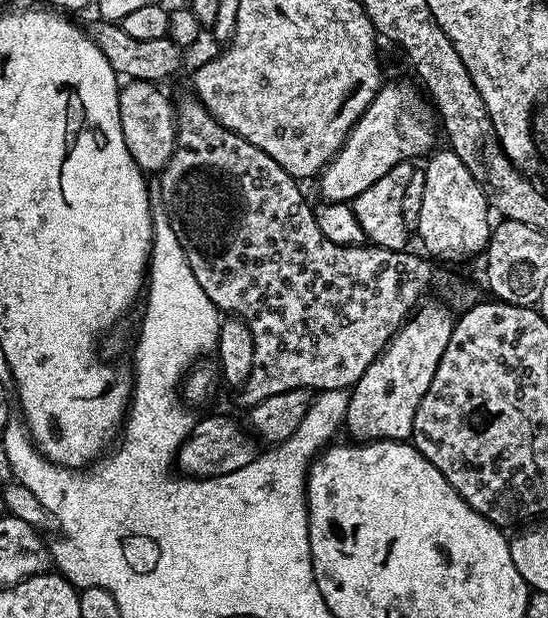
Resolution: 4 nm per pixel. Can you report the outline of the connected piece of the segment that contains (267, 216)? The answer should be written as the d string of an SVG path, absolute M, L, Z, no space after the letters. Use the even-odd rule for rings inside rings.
M188 96L188 98L181 100L178 99L177 121L175 124L175 151L167 167L158 175L157 181L159 181L159 194L163 197L163 202L161 202L162 209L167 211L173 232L177 232L177 240L181 240L181 248L185 248L185 256L189 260L189 268L193 268L193 276L197 276L197 284L201 285L201 288L205 291L205 296L209 297L209 300L213 300L213 304L218 310L226 312L228 315L242 318L243 321L249 324L249 332L253 332L253 372L249 372L249 380L245 380L245 384L238 387L237 390L239 402L244 408L261 404L261 400L266 400L269 396L277 396L277 392L289 392L290 390L310 390L312 392L318 392L320 390L347 390L354 386L357 380L361 380L361 376L365 376L365 368L369 368L369 364L373 364L373 360L377 360L377 356L385 349L393 335L403 327L404 322L411 317L413 311L420 305L421 299L419 299L419 297L426 292L427 285L431 282L430 264L432 265L432 263L428 261L426 257L423 257L423 259L418 258L415 254L407 254L408 251L406 249L390 250L389 248L381 248L380 246L372 246L370 244L364 244L362 246L333 244L333 240L329 240L322 234L321 228L317 228L317 220L315 219L312 203L307 203L306 196L299 191L300 183L292 178L289 172L285 172L285 168L281 168L281 164L277 164L277 160L273 160L265 152L261 152L261 148L249 144L249 140L245 140L239 134L235 134L231 130L224 128L223 125L203 107L202 102L194 96Z

